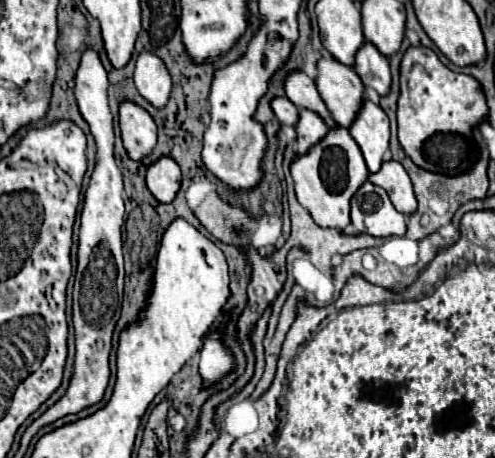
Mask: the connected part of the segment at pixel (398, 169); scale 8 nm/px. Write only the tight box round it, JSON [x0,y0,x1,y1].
[369,161,417,215]

